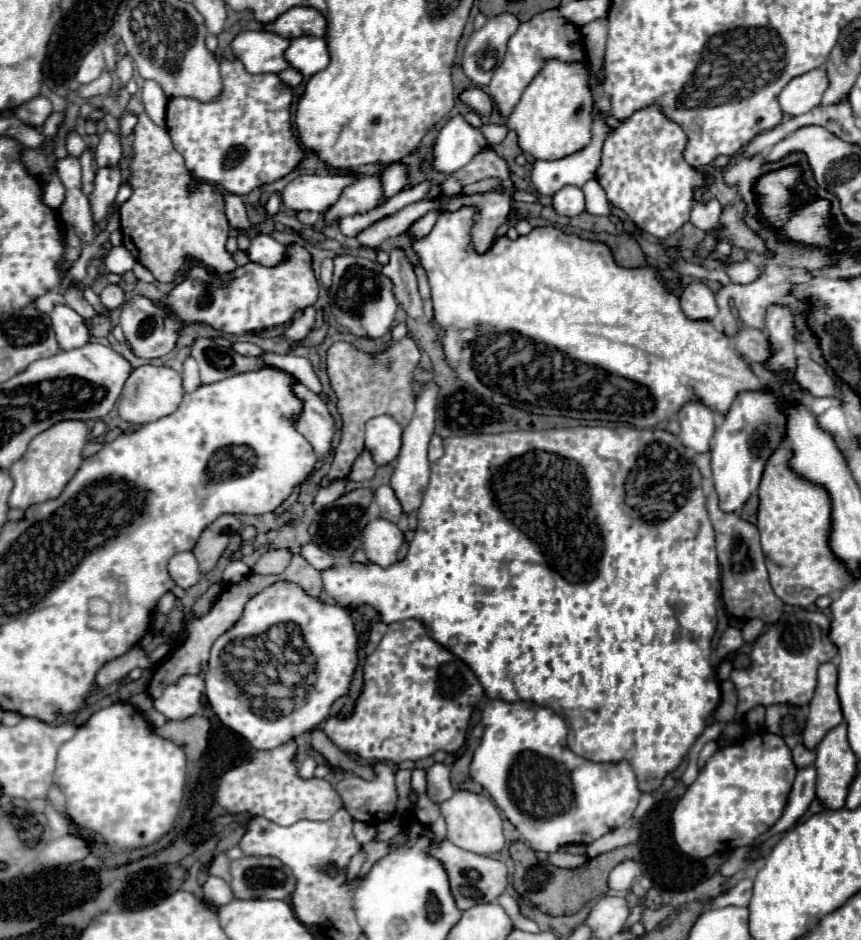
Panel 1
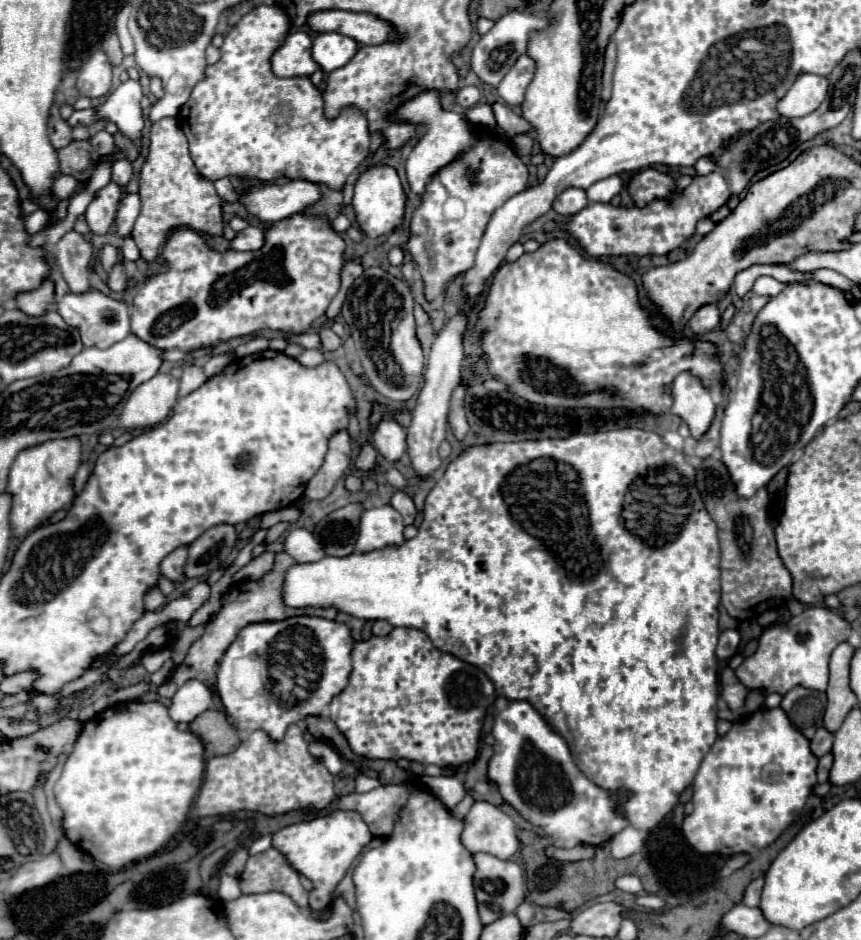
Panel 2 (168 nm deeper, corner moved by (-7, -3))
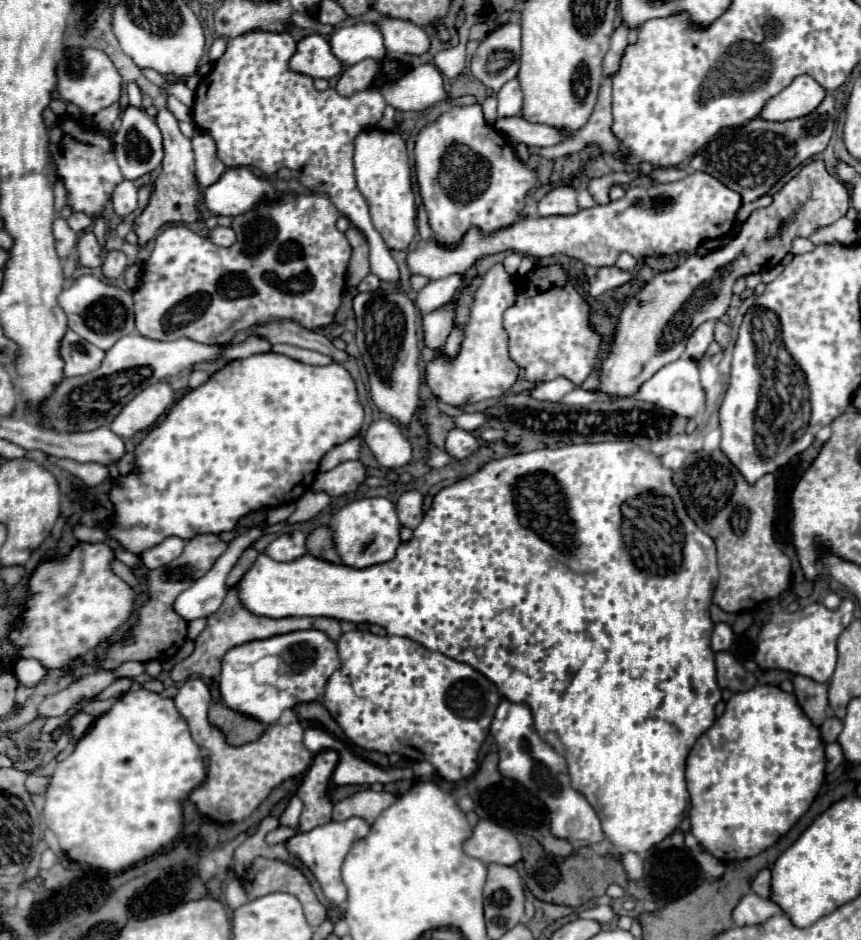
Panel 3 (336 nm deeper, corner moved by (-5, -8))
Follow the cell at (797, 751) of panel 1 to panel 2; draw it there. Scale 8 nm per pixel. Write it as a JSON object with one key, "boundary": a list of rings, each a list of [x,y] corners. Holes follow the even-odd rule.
{"boundary":[[[820,727],[820,729],[816,731],[816,735],[812,737],[812,753],[814,753],[816,757],[822,757],[822,755],[830,753],[832,743],[834,743],[834,735],[832,735],[828,729]]]}

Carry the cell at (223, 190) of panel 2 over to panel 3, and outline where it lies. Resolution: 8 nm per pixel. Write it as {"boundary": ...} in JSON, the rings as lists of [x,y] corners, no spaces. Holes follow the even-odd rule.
{"boundary":[[[196,132],[196,136],[192,138],[192,146],[196,154],[196,178],[204,188],[208,188],[222,178],[226,166],[216,158],[216,146],[208,134]]]}

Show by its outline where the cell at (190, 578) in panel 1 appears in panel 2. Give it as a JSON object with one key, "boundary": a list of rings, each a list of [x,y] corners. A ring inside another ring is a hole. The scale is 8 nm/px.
{"boundary":[[[176,547],[170,555],[166,555],[160,563],[160,573],[164,577],[168,577],[170,581],[184,581],[184,573],[182,573],[182,567],[188,559],[188,549],[186,547]]]}

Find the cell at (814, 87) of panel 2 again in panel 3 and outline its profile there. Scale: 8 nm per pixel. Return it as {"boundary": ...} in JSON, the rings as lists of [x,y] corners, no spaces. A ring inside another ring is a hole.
{"boundary":[[[798,76],[786,86],[778,96],[774,96],[762,110],[760,118],[786,122],[794,118],[802,118],[818,108],[824,100],[826,90],[812,76]]]}

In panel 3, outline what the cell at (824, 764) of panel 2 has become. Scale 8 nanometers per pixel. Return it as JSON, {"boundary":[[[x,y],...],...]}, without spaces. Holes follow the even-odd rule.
{"boundary":[[[838,742],[828,744],[826,746],[826,774],[832,774],[842,764],[842,760],[844,760],[844,756],[842,756]]]}

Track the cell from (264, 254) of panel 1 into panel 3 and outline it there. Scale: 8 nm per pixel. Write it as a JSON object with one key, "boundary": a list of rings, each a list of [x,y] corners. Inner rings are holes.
{"boundary":[[[218,226],[218,228],[210,230],[210,240],[218,246],[232,246],[236,242],[236,232],[232,228]]]}

